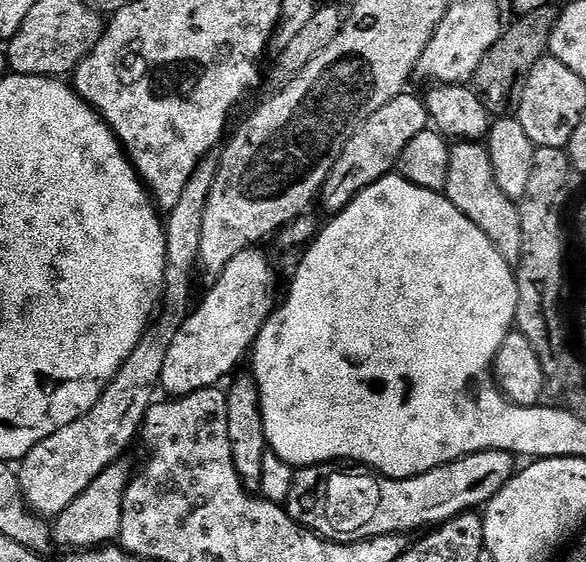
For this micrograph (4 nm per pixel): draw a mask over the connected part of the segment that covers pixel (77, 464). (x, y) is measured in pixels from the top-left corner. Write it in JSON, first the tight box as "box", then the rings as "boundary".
{"box":[19,156,218,519],"boundary":[[[215,156],[205,157],[202,164],[194,171],[194,175],[190,175],[190,183],[186,183],[186,191],[182,191],[182,196],[178,199],[178,207],[167,210],[164,221],[164,234],[166,235],[164,296],[152,321],[146,327],[142,339],[138,339],[138,347],[130,351],[130,359],[122,363],[118,375],[114,375],[112,382],[104,388],[104,394],[100,396],[98,403],[94,403],[94,407],[90,407],[90,411],[86,411],[82,419],[74,419],[74,423],[62,427],[62,431],[54,431],[54,435],[42,439],[42,443],[34,446],[24,456],[23,461],[19,462],[20,493],[24,497],[25,505],[33,513],[45,519],[54,519],[62,511],[66,511],[66,507],[70,507],[70,503],[74,503],[74,499],[78,499],[78,495],[82,495],[82,491],[86,491],[86,487],[90,487],[90,483],[94,483],[94,479],[98,479],[98,475],[102,475],[106,467],[110,467],[115,461],[125,456],[124,452],[131,447],[135,437],[137,440],[144,423],[144,416],[154,403],[155,397],[152,396],[160,389],[160,376],[162,366],[166,364],[166,354],[174,344],[174,335],[178,335],[182,323],[190,312],[188,300],[192,297],[192,271],[198,267],[202,245],[202,215],[206,215],[206,203],[210,199],[210,189],[214,187],[217,166],[218,161]]]}

